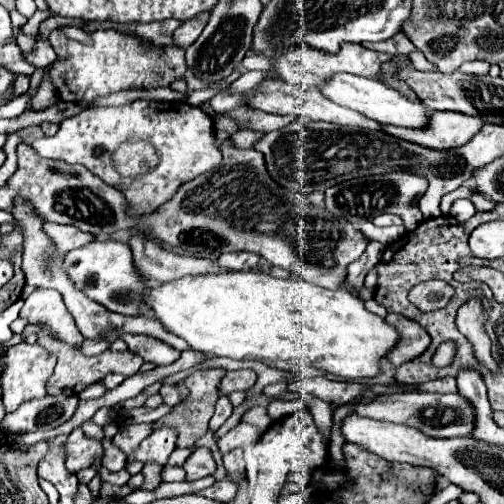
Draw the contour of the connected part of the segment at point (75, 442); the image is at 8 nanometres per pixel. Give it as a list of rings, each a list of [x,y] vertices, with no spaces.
[[[80,427],[70,433],[68,443],[66,443],[66,467],[68,467],[68,471],[78,473],[86,467],[92,467],[92,463],[96,459],[101,459],[102,456],[102,441],[88,439]]]

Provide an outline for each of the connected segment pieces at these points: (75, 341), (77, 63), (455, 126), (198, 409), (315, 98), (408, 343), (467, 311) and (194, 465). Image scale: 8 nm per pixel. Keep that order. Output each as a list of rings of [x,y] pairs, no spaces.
[[[36,289],[24,303],[20,317],[26,317],[30,323],[44,323],[46,331],[58,335],[58,339],[80,347],[82,335],[74,327],[70,311],[64,307],[62,295],[56,289]]]
[[[62,31],[50,33],[52,47],[58,55],[58,61],[52,65],[52,83],[60,95],[62,101],[90,103],[96,97],[110,95],[116,91],[126,89],[158,89],[158,87],[170,87],[172,81],[184,79],[188,83],[190,91],[196,89],[208,89],[214,87],[218,91],[226,91],[230,83],[204,83],[196,81],[196,75],[188,69],[184,61],[184,49],[182,47],[148,47],[140,43],[138,39],[130,35],[122,35],[116,31],[96,31],[92,33],[94,45],[86,47],[74,39],[68,39]]]
[[[438,111],[430,119],[430,131],[410,131],[406,127],[386,127],[386,133],[396,139],[418,143],[428,149],[448,151],[466,145],[480,129],[484,121],[480,117],[470,117],[454,111]]]
[[[224,369],[196,371],[186,379],[190,397],[182,405],[174,407],[170,415],[154,423],[156,429],[170,425],[178,429],[178,448],[191,448],[206,433],[210,415],[214,413],[214,399],[218,399],[218,379]]]
[[[264,79],[260,83],[260,91],[252,101],[250,107],[276,113],[276,115],[294,115],[300,119],[310,119],[310,121],[326,121],[326,123],[336,123],[336,125],[348,125],[348,127],[360,127],[360,129],[370,129],[370,131],[384,131],[376,121],[366,119],[364,115],[358,115],[356,111],[350,111],[348,107],[340,107],[328,97],[322,95],[322,91],[314,91],[310,87],[298,87],[284,83],[280,79]]]
[[[388,313],[386,319],[388,319],[388,323],[394,323],[402,331],[402,343],[398,343],[398,347],[388,355],[388,361],[392,361],[394,365],[400,367],[402,363],[408,363],[408,361],[420,357],[428,349],[430,337],[422,329],[422,325],[406,319],[400,313]]]
[[[470,301],[462,305],[462,311],[458,313],[458,329],[474,343],[474,351],[478,361],[482,361],[492,371],[494,359],[490,355],[490,339],[486,339],[486,331],[482,331],[482,323],[486,321],[486,311],[482,311],[482,305],[478,301]]]
[[[204,447],[197,448],[184,463],[186,481],[196,481],[206,475],[212,475],[216,469],[216,463],[212,459],[212,453]]]

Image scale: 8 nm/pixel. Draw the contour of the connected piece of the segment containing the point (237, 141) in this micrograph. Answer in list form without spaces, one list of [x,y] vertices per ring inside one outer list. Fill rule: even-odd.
[[[236,131],[234,135],[230,135],[230,143],[238,149],[250,149],[256,139],[262,137],[262,133],[256,133],[256,131]]]

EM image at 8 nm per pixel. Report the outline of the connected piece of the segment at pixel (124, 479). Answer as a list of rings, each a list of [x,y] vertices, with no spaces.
[[[100,466],[98,472],[101,472],[103,482],[109,482],[115,485],[125,485],[130,479],[130,473],[126,469],[118,471],[118,473],[110,473],[105,467]]]

